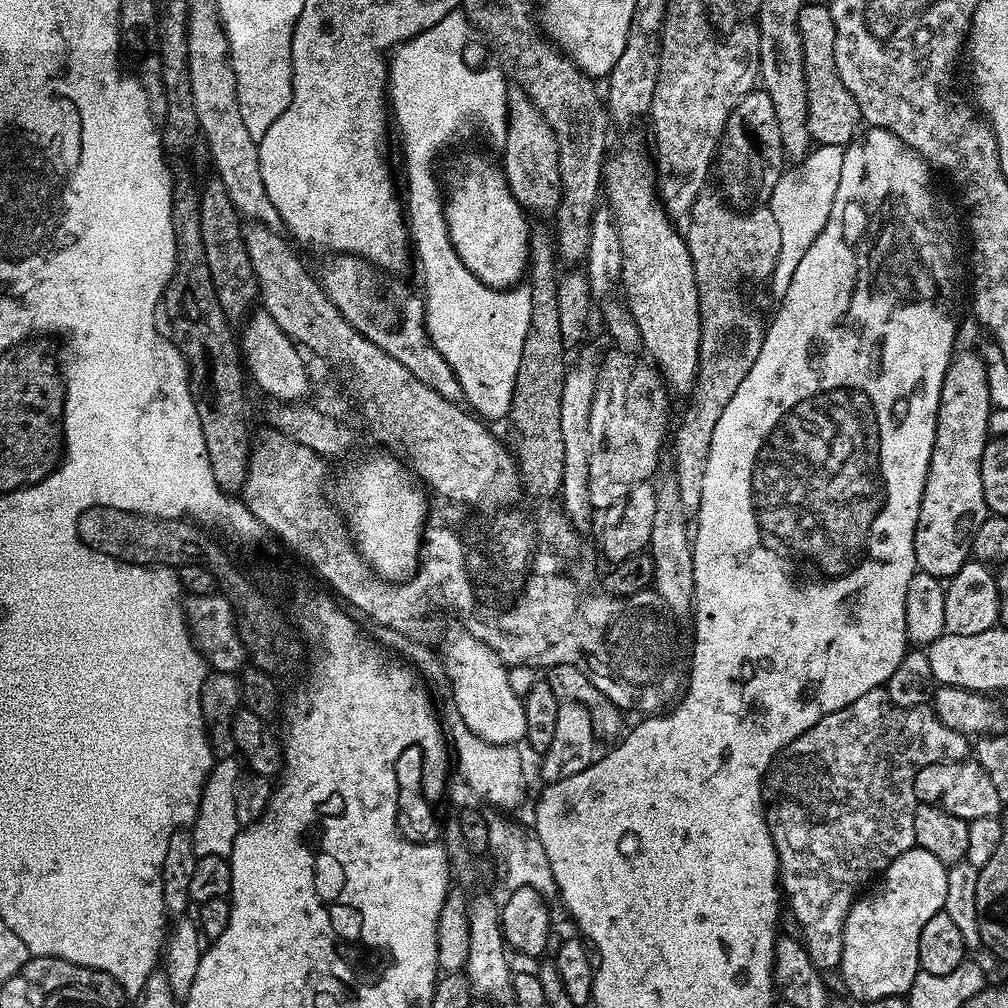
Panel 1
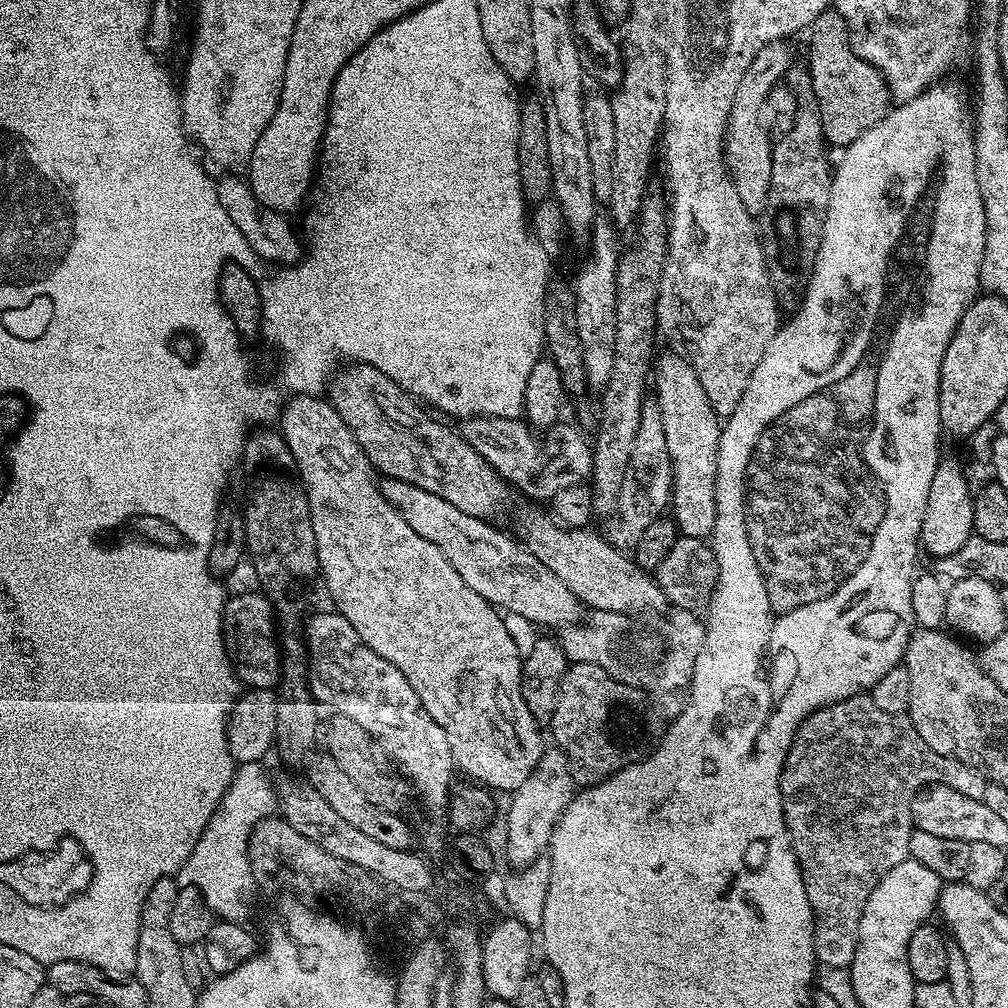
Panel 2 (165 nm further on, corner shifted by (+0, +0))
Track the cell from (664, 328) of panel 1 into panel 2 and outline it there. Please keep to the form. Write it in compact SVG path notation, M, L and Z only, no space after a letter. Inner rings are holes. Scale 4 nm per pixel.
M668 352L654 364L654 403L662 414L662 430L672 459L672 499L670 516L679 535L703 540L711 537L716 517L716 475L721 417L716 415L706 390L698 382L694 366L683 355Z

